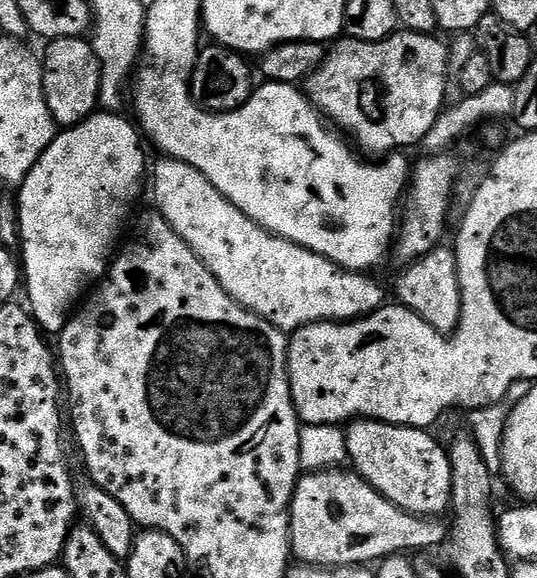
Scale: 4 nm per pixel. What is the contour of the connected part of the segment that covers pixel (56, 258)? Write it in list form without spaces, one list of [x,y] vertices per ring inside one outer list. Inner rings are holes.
[[[96,112],[76,126],[61,129],[46,152],[42,152],[38,164],[34,164],[26,180],[18,187],[18,254],[22,259],[22,286],[26,294],[28,290],[27,309],[45,335],[59,336],[77,303],[107,275],[114,258],[112,249],[115,248],[116,241],[117,246],[121,241],[120,229],[144,186],[141,131],[131,121],[128,123],[120,116],[116,112]]]

